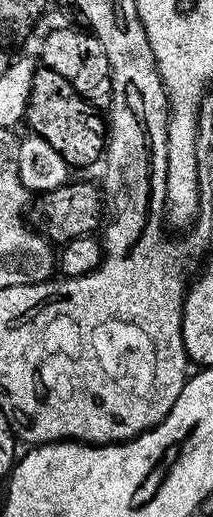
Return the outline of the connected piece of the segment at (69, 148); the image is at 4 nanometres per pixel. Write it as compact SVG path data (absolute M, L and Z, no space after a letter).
M52 79L52 84L43 84L34 89L30 95L29 107L26 111L26 123L31 123L30 131L41 135L53 148L60 152L61 158L72 169L83 168L90 160L100 159L99 140L95 135L104 131L104 121L91 116L92 109L86 100L73 90L71 84L64 80Z

